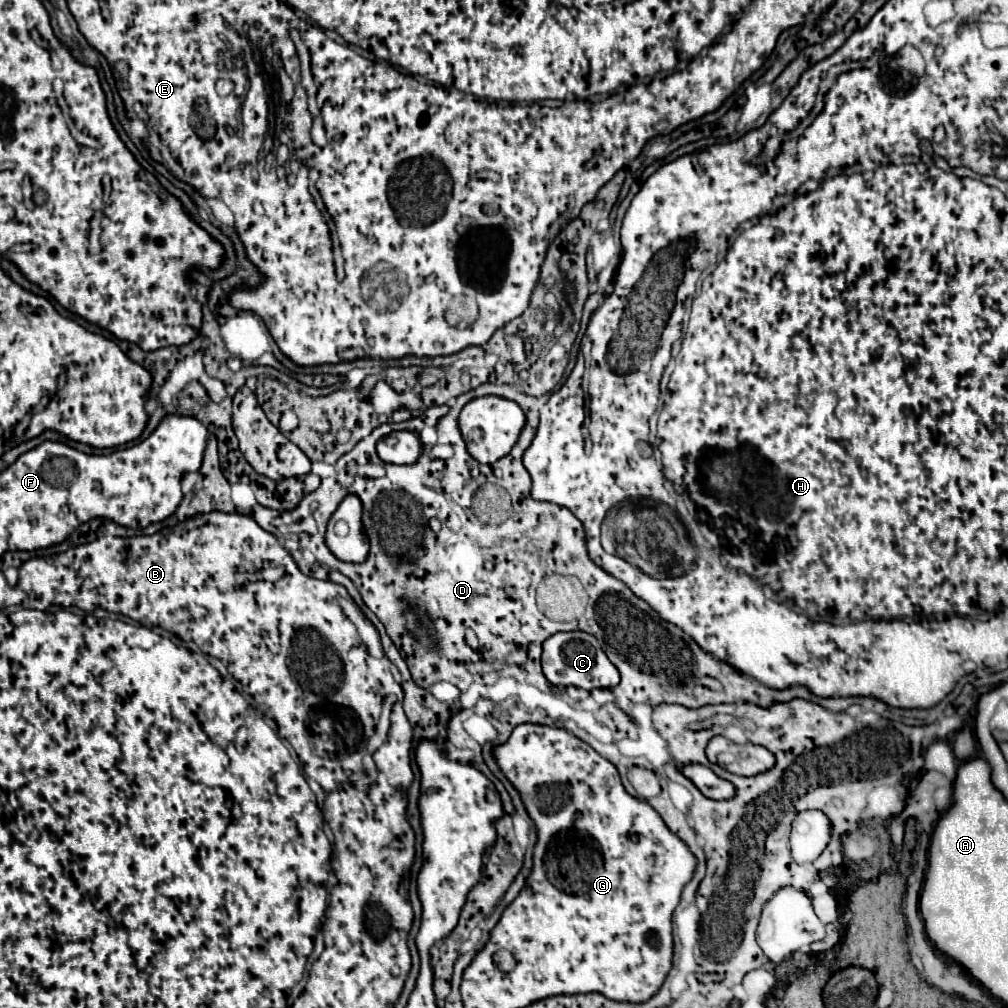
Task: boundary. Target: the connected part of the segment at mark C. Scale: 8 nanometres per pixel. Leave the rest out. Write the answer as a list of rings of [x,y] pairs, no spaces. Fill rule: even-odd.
[[[571,631],[571,633],[555,633],[543,643],[543,675],[553,685],[575,685],[581,689],[597,689],[597,687],[615,687],[619,683],[619,671],[617,667],[607,659],[605,651],[601,649],[599,641],[583,631]]]

